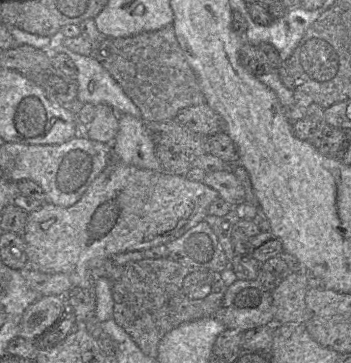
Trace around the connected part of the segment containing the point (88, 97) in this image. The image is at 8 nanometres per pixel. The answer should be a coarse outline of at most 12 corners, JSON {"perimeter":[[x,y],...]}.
{"perimeter":[[69,50],[77,100],[141,118],[138,107],[96,59]]}

